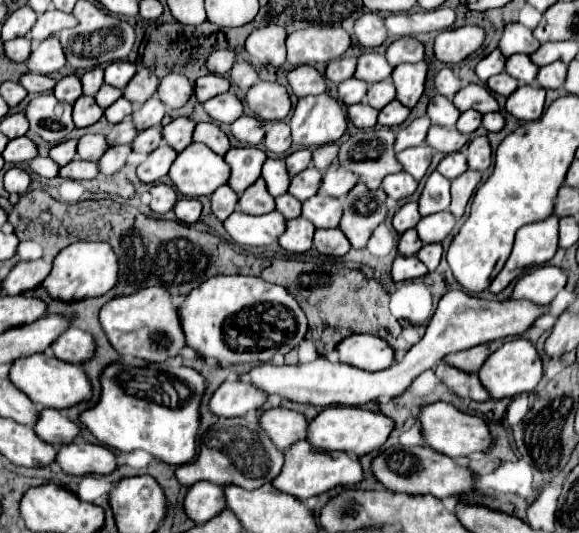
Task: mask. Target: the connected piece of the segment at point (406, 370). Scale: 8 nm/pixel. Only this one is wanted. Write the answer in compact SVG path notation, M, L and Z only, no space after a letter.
M447 291L435 315L423 335L423 339L413 345L403 359L395 361L389 369L369 373L345 363L329 363L325 359L317 359L307 365L273 365L261 363L253 367L247 375L239 375L241 381L251 381L267 395L279 395L287 401L315 407L329 405L363 405L375 401L379 397L399 397L411 387L411 383L427 369L431 369L437 361L441 361L449 353L457 353L461 349L471 349L473 345L485 345L503 337L525 333L533 321L545 311L545 307L533 305L529 301L485 301L465 291Z

